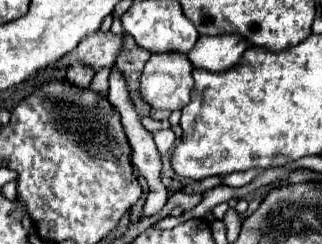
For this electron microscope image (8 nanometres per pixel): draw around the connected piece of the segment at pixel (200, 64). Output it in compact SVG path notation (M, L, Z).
M238 34L200 36L188 60L196 68L204 68L208 72L224 72L240 60L240 56L248 46L250 46L248 40Z

